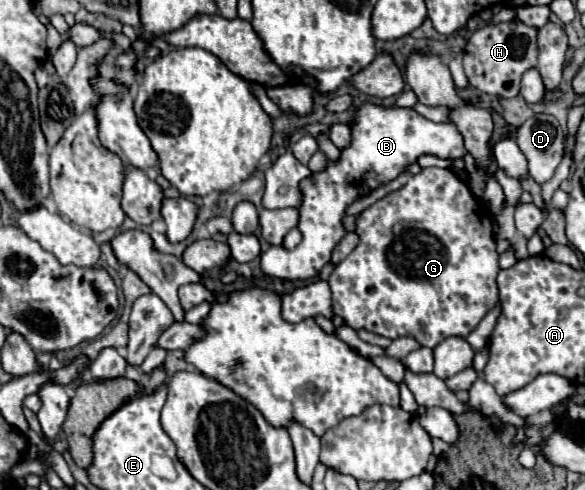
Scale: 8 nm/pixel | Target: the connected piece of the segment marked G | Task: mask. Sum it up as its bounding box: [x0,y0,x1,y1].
[328,167,500,349]

